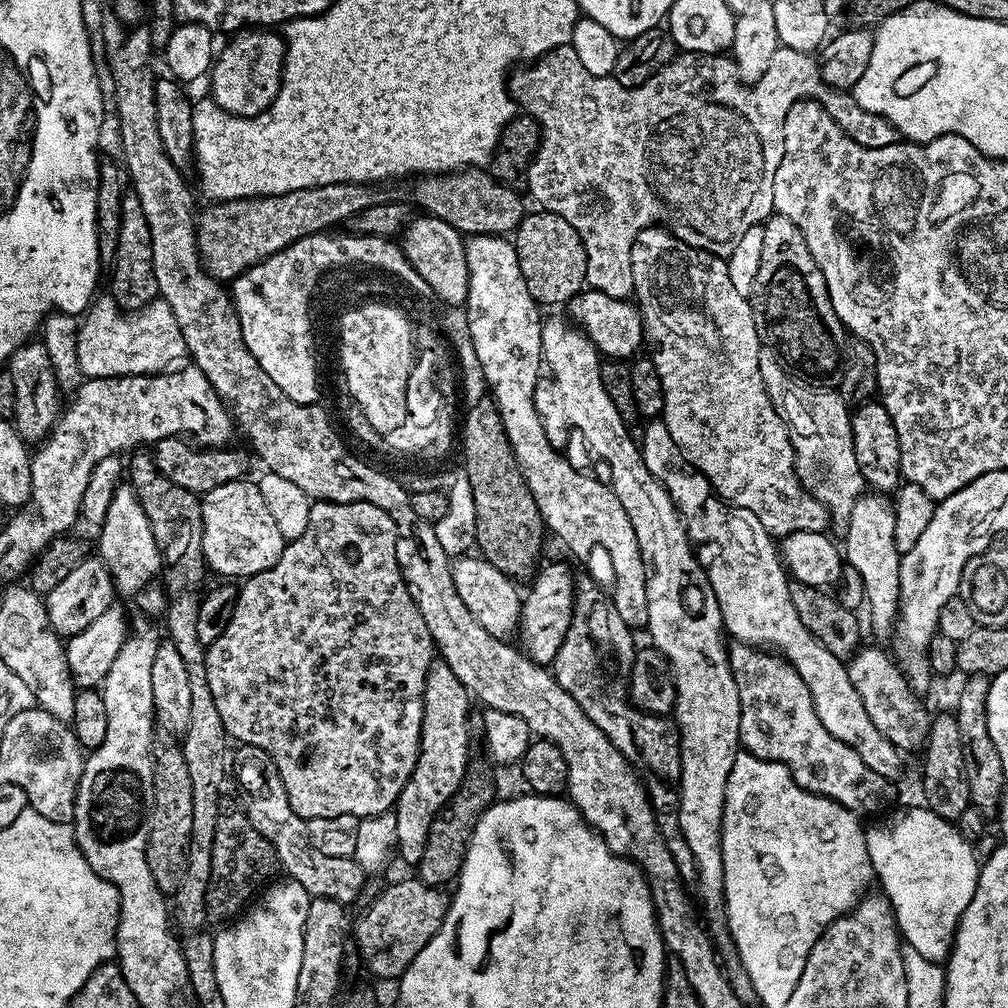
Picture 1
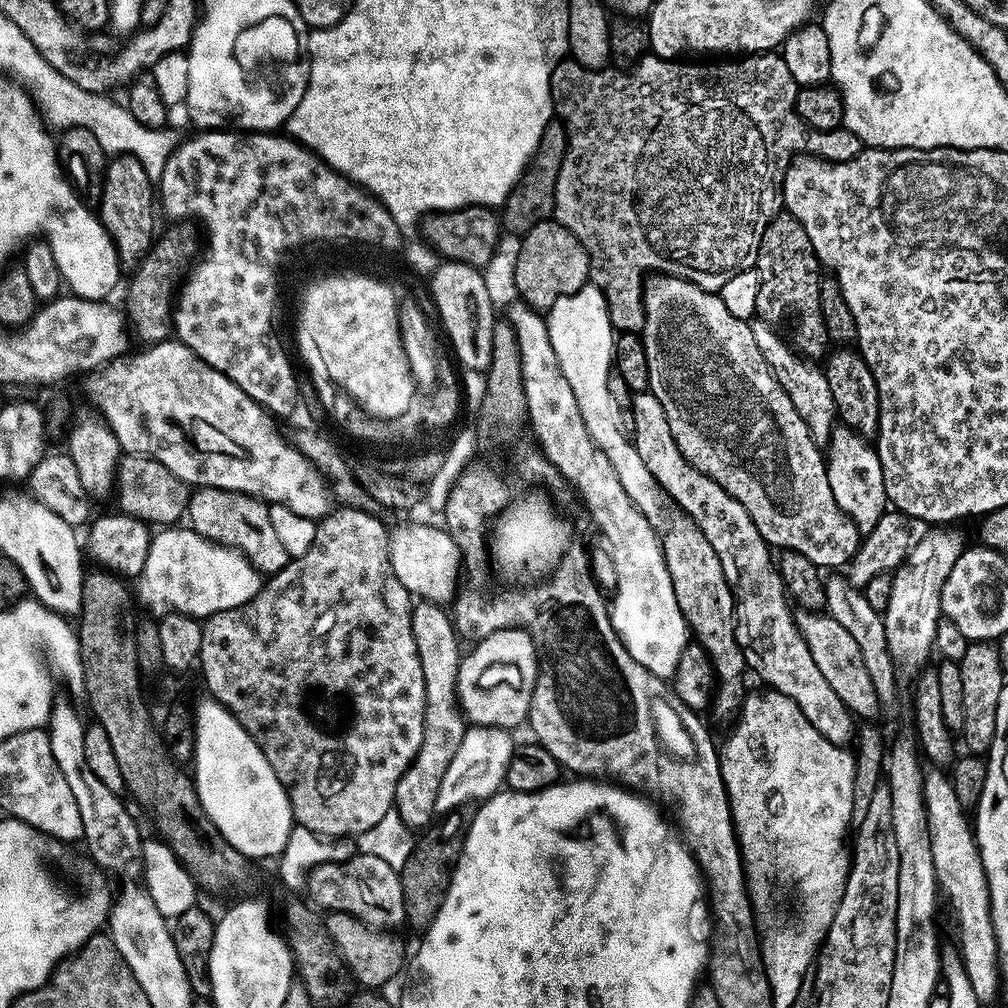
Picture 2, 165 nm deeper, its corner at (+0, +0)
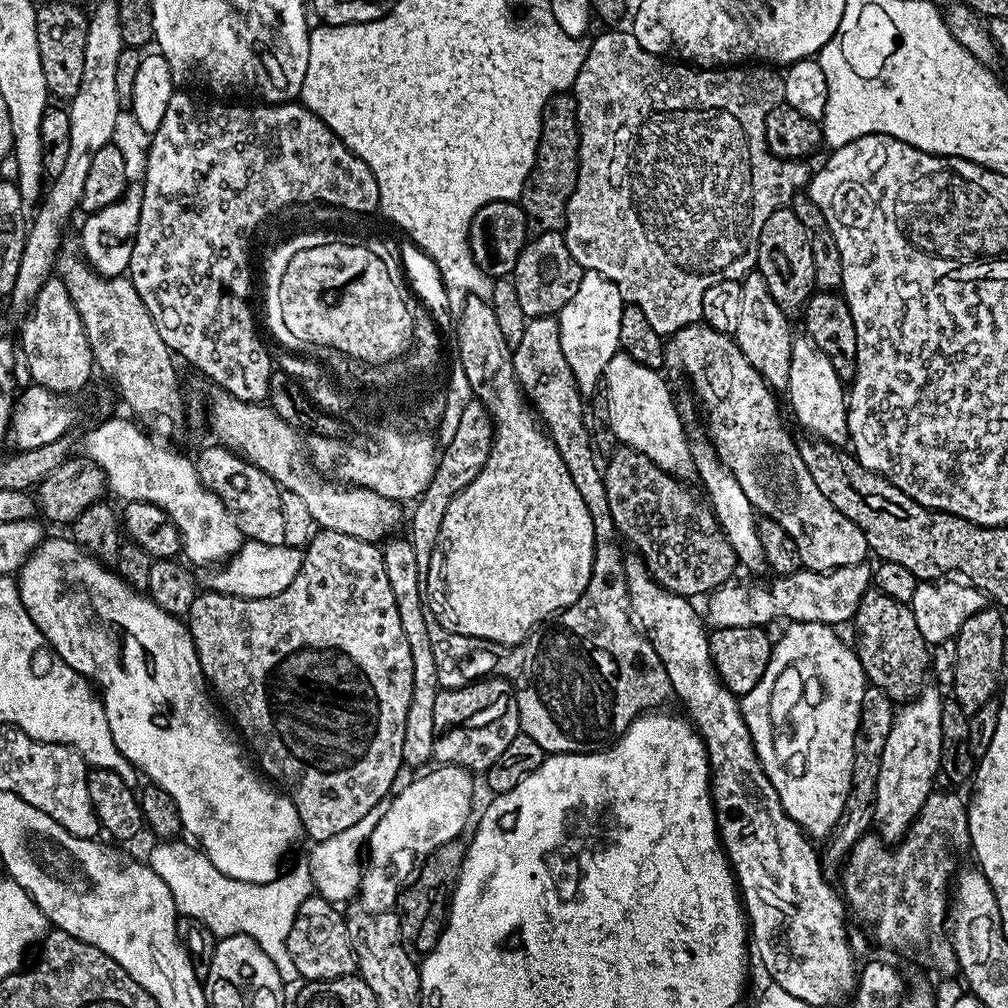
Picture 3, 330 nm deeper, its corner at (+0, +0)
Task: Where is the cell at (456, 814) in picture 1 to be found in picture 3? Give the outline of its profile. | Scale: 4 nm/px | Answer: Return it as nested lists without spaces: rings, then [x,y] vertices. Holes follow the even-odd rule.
[[[460,838],[438,846],[438,850],[434,850],[425,858],[419,871],[396,900],[395,907],[400,918],[404,949],[413,958],[420,958],[431,952],[444,932],[448,910],[452,903],[452,893],[456,891],[456,884],[460,880],[460,867],[464,864],[465,851],[465,841]]]

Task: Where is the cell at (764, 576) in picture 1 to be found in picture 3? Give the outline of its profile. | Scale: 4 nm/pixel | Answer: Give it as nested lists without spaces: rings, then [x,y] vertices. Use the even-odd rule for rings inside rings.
[[[619,351],[614,358],[610,358],[602,377],[602,388],[608,391],[608,424],[623,447],[646,454],[650,462],[654,462],[662,471],[674,477],[688,478],[684,476],[692,476],[694,472],[690,435],[688,436],[687,430],[684,429],[684,420],[676,409],[676,400],[672,397],[667,382],[660,375],[657,369],[634,362],[634,358],[630,358],[625,352]]]

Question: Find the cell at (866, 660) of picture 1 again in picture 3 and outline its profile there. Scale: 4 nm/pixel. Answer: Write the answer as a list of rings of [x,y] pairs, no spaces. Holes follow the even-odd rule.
[[[693,439],[691,446],[695,473],[698,476],[700,474],[700,480],[704,483],[705,490],[708,491],[707,503],[710,505],[713,514],[716,515],[716,521],[719,522],[721,530],[726,534],[739,567],[741,569],[749,568],[752,572],[761,571],[763,573],[766,565],[762,554],[762,542],[758,538],[758,530],[756,529],[758,513],[752,507],[750,498],[746,498],[746,494],[742,494],[742,486],[738,486],[738,478],[734,478],[734,474],[720,461],[715,447],[707,439],[704,440]]]

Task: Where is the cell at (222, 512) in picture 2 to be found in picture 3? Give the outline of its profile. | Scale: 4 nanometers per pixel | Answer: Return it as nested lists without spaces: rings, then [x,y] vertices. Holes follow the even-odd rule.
[[[212,442],[209,448],[202,449],[197,456],[194,456],[194,463],[200,481],[224,503],[235,517],[236,525],[240,527],[241,537],[257,540],[268,546],[284,544],[286,534],[280,501],[282,489],[270,474],[266,474],[261,468],[251,464],[239,452],[233,452],[231,448],[219,442]]]

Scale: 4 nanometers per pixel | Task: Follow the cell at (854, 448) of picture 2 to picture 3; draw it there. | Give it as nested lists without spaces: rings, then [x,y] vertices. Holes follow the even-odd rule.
[[[800,334],[793,339],[792,353],[790,354],[790,382],[786,389],[788,404],[792,407],[792,412],[796,415],[796,420],[802,427],[806,428],[807,433],[815,434],[819,439],[828,440],[831,444],[844,446],[849,443],[848,435],[848,397],[846,395],[845,381],[834,374],[834,366],[830,366],[830,358],[814,346],[814,342],[807,334]]]

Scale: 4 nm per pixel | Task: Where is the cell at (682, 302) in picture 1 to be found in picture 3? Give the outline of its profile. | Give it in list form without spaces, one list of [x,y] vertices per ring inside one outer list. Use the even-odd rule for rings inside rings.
[[[707,322],[688,324],[677,330],[667,341],[666,360],[669,365],[681,368],[688,375],[688,380],[708,415],[708,428],[712,431],[710,440],[720,461],[734,474],[734,478],[738,478],[742,494],[750,498],[757,513],[778,522],[778,526],[782,526],[782,530],[786,530],[786,534],[794,538],[800,551],[801,565],[810,572],[831,572],[834,568],[865,563],[869,551],[862,530],[858,530],[858,526],[854,526],[854,522],[850,522],[846,514],[837,510],[830,498],[826,498],[826,494],[818,490],[814,478],[810,478],[810,470],[806,470],[806,462],[802,462],[797,437],[792,437],[784,429],[784,420],[776,405],[777,393],[769,388],[762,374],[758,374],[758,370],[750,366],[746,354],[742,354],[735,339],[725,332],[714,330]]]

